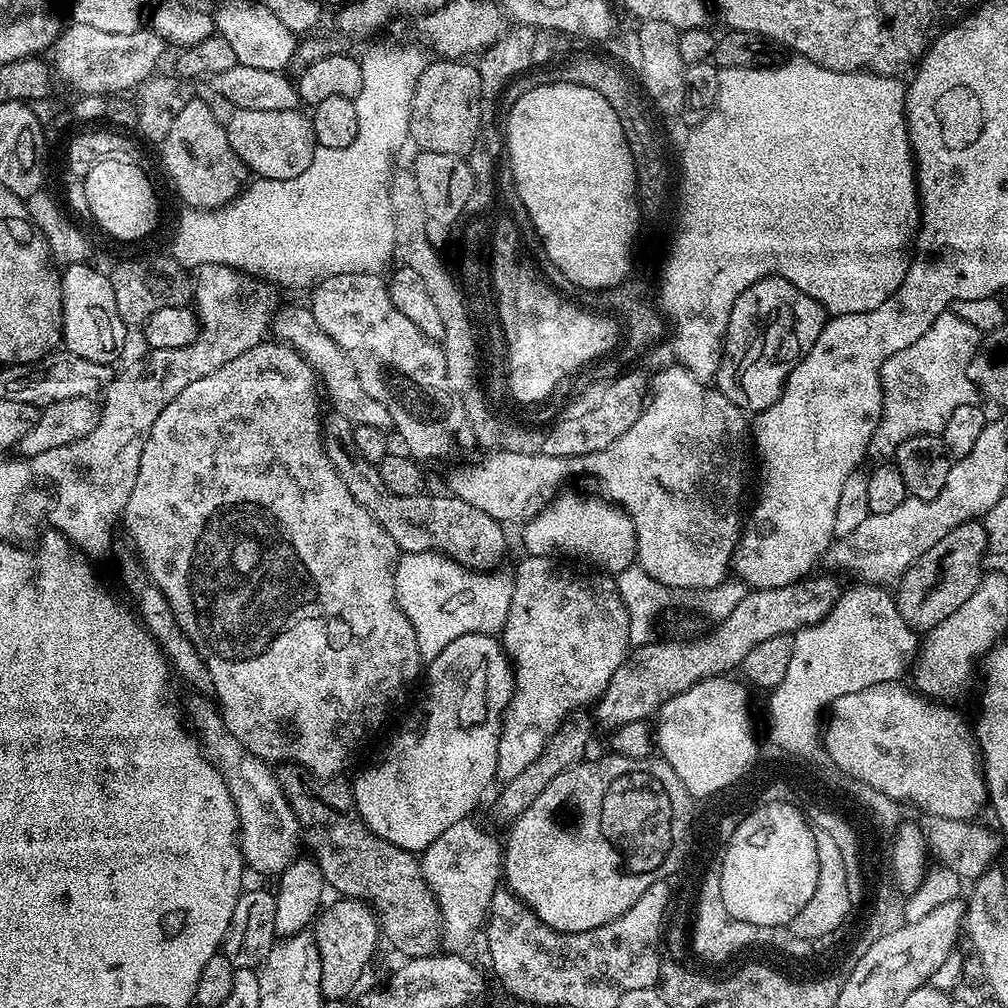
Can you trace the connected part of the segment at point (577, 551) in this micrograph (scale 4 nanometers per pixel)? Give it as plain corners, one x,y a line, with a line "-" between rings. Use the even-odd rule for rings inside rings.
561,491
548,507
523,525
523,551
529,556
552,556
552,544
564,544
570,555
585,556
590,563
597,564
592,566
605,573
627,573
637,559
636,526
623,508
607,499
599,499
591,500
588,496

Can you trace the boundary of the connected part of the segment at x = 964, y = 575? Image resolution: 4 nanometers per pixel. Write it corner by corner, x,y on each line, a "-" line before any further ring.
979,519
960,524
942,542
934,542
922,558
911,564
894,588
898,614
911,626
913,632
926,634
970,598
982,579
980,559
986,556
988,535

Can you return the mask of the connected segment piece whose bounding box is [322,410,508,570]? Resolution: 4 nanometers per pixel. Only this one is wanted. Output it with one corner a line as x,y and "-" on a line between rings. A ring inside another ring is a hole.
329,411
327,420
322,424
324,449
338,470
338,478
342,478
346,490
354,497
354,502
362,506
390,534
401,553
438,552
456,560
465,568
492,570
504,556
508,548
508,540
504,537
505,525
499,520
490,518
478,506
470,506
470,502
462,502
462,498
451,494
444,496
399,496
390,494
386,486
382,486
382,476
378,474
376,465
366,462
362,454
358,454
358,446
354,446
352,430
354,425
342,413

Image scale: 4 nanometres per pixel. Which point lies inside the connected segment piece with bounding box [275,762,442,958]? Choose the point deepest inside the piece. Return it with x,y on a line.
359,865

